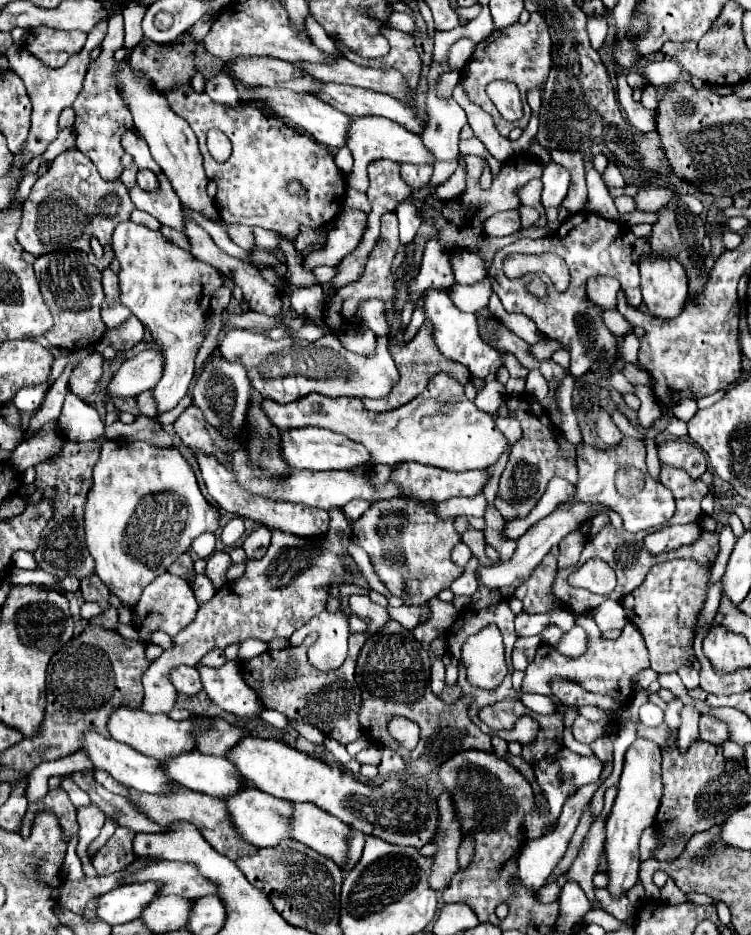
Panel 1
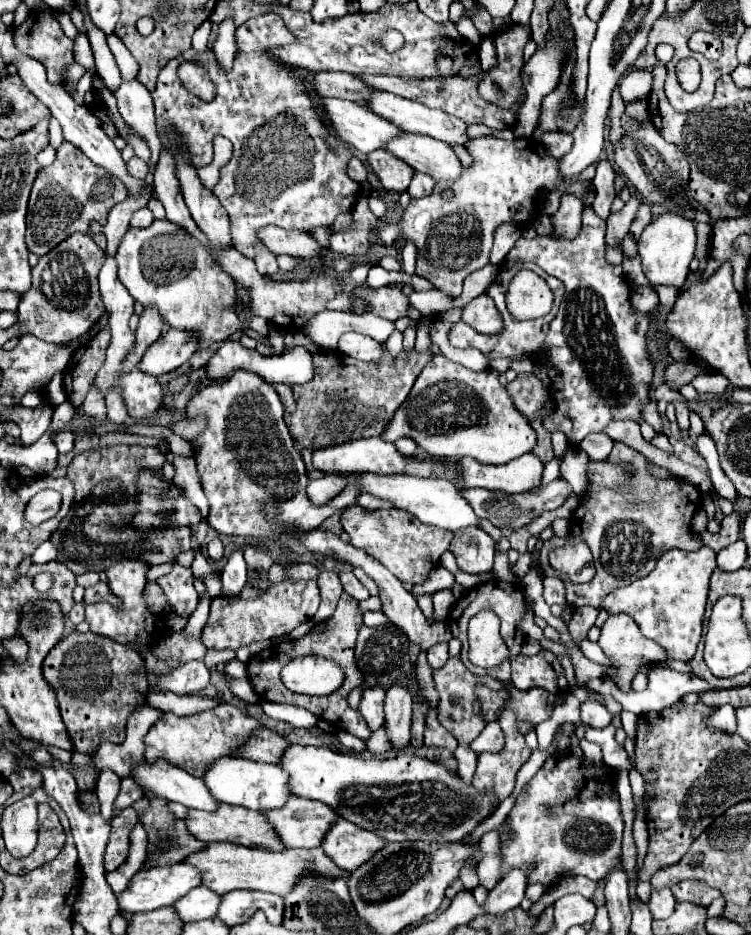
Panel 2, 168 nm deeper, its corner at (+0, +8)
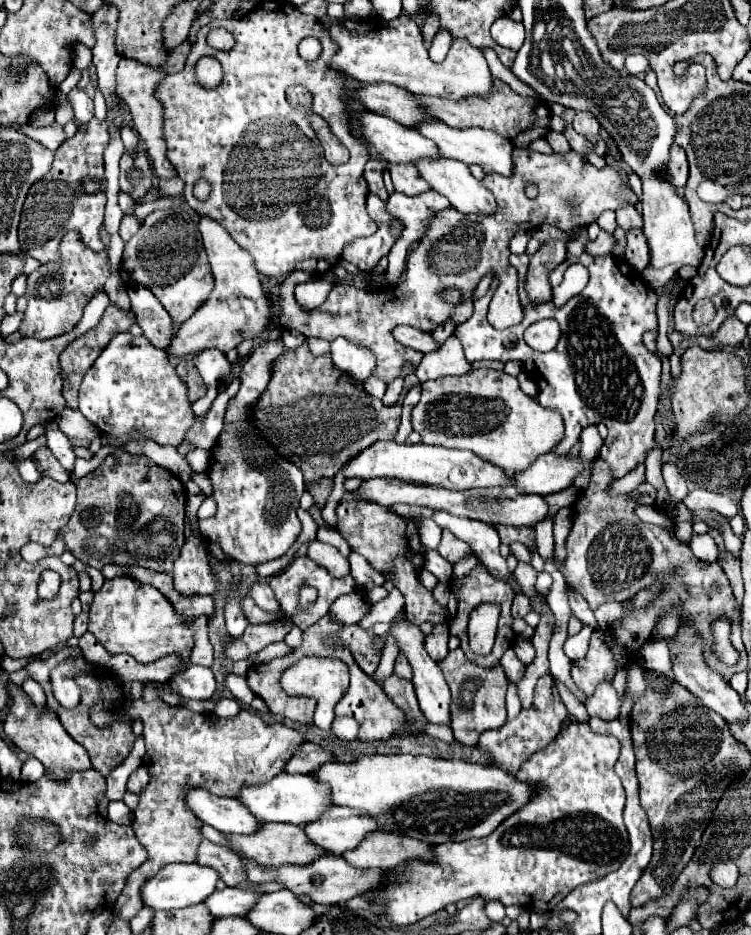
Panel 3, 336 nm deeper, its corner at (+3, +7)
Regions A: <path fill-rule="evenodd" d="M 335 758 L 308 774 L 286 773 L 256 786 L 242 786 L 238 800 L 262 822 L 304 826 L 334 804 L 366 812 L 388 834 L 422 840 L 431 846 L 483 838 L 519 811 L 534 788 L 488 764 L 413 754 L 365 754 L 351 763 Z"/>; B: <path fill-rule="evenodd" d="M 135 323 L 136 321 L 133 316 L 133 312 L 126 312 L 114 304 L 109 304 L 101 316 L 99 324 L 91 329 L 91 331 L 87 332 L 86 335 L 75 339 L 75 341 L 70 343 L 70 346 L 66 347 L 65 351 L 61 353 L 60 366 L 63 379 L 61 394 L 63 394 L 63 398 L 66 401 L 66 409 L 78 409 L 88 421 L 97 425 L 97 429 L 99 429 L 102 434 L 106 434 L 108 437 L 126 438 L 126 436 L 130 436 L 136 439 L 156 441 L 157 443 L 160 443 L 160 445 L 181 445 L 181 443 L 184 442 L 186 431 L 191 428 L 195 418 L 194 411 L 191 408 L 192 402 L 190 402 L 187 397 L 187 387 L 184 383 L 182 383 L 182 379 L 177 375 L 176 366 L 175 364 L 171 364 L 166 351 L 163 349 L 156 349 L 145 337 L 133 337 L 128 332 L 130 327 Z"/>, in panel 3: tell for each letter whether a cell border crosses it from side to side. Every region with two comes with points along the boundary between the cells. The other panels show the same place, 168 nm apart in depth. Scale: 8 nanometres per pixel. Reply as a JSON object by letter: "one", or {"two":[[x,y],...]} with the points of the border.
{"A":{"two":[[310,773],[313,778],[324,782],[328,786],[332,803]]},"B":{"two":[[127,332],[118,332],[87,369],[78,388],[78,409]]}}

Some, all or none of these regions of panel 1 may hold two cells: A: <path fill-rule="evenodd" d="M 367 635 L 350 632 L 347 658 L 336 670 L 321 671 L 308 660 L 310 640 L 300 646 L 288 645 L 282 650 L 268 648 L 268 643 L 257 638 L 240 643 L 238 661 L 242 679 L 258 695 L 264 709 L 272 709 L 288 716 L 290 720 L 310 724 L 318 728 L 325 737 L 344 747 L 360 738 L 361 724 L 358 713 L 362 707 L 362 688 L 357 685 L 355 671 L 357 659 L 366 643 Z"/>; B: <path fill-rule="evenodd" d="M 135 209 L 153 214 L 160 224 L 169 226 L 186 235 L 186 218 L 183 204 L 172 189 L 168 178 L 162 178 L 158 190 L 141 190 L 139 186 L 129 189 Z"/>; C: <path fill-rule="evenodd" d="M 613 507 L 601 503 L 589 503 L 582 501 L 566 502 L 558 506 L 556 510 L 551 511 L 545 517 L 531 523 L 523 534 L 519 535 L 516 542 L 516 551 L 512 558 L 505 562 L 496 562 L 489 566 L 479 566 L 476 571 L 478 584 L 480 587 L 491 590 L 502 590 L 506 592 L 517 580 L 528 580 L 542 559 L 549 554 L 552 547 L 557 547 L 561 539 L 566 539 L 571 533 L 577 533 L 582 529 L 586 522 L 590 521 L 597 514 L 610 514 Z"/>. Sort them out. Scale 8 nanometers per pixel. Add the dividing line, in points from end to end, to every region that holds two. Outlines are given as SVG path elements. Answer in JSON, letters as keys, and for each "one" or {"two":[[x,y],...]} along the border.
{"A":{"two":[[268,649],[254,656],[240,662]]},"B":"one","C":"one"}

